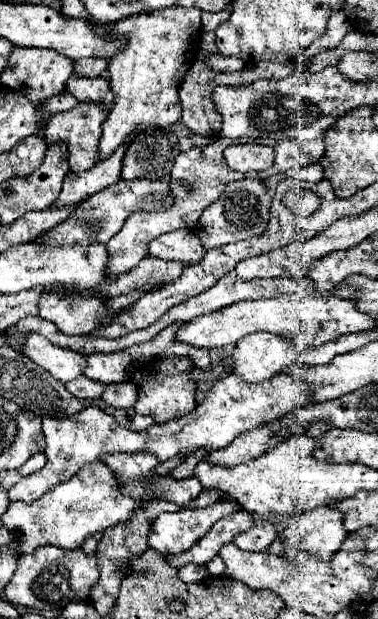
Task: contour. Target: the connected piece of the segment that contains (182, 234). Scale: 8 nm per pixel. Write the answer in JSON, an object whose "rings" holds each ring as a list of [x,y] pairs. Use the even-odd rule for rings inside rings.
{"rings":[[[174,230],[168,234],[160,234],[156,240],[152,240],[148,244],[148,254],[164,256],[164,260],[178,260],[190,266],[202,260],[206,250],[192,230]]]}

